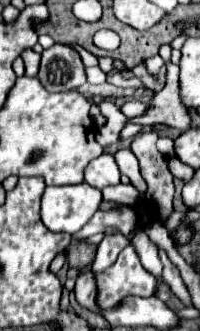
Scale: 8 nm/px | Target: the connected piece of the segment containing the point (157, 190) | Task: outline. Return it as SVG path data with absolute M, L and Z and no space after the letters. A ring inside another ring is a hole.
M149 129L133 137L131 151L139 161L141 175L147 183L145 201L163 217L167 217L173 201L173 175L167 165L167 157L157 149L157 131Z

